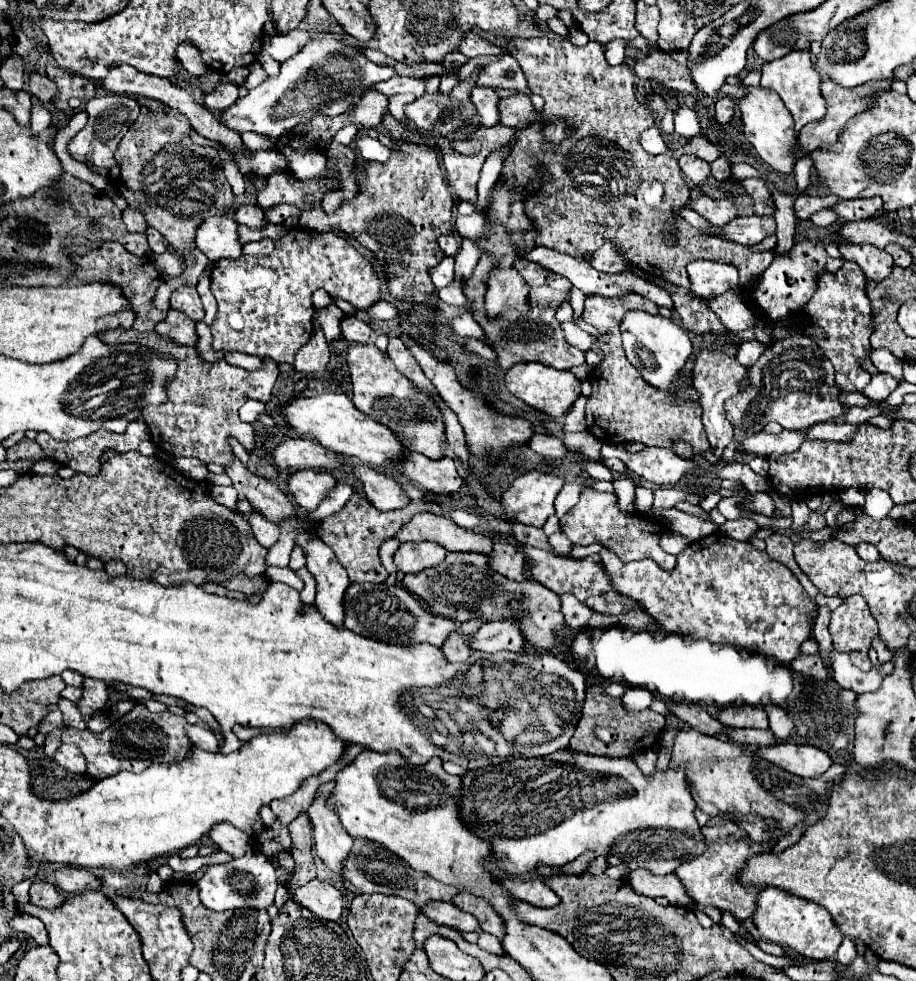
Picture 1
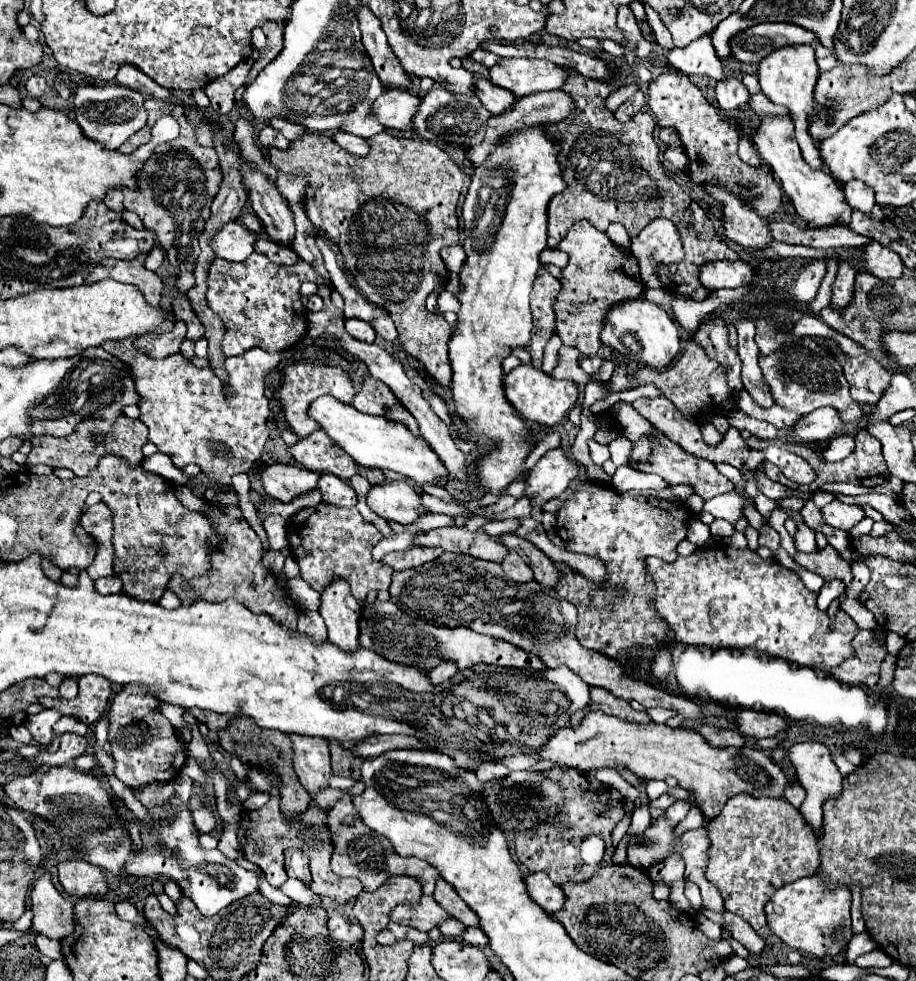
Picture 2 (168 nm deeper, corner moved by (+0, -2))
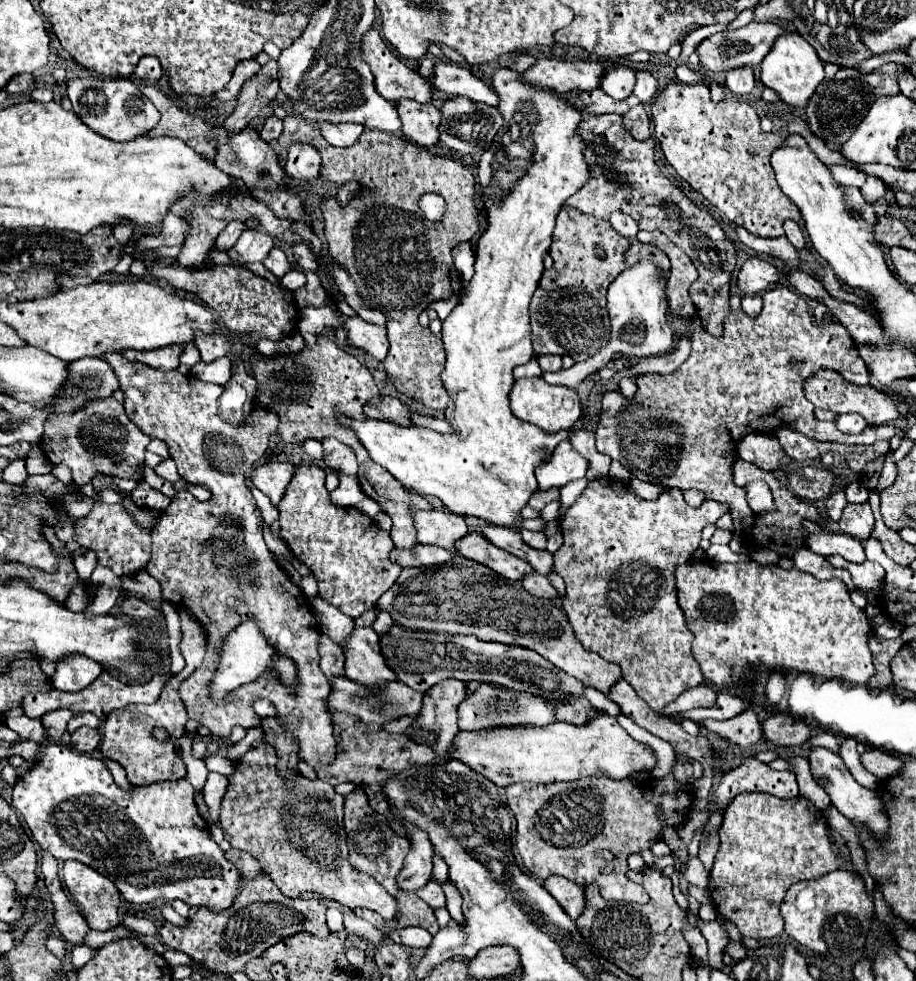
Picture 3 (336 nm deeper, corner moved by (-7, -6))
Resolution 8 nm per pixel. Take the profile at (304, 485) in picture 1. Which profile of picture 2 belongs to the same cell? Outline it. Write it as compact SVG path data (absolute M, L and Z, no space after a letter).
M284 463L268 465L260 475L264 491L272 499L278 499L282 503L290 503L300 493L316 489L318 479L320 475L314 471L302 469L298 465L284 465Z

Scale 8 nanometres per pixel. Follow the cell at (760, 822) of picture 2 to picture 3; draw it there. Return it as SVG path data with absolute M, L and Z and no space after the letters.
M741 793L725 809L719 851L709 875L715 909L733 921L741 935L773 939L783 933L779 905L787 889L801 879L835 871L839 861L831 847L827 819L809 799L779 799L769 793Z

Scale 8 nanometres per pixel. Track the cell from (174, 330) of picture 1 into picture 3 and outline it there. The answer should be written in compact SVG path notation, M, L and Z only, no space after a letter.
M163 347L159 351L125 351L123 357L145 363L145 365L161 369L161 371L169 371L169 369L179 367L181 353L183 353L183 347Z

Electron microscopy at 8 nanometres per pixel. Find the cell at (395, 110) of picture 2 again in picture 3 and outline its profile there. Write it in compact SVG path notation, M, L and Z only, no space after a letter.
M399 99L395 103L399 119L401 119L401 133L403 137L411 139L417 145L431 147L439 139L439 109L433 103L415 103L411 99Z

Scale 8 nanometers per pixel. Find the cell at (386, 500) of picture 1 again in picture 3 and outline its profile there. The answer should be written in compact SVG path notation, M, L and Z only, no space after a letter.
M413 511L413 525L417 529L417 543L431 543L455 553L453 543L467 535L467 525L461 515L451 511Z

